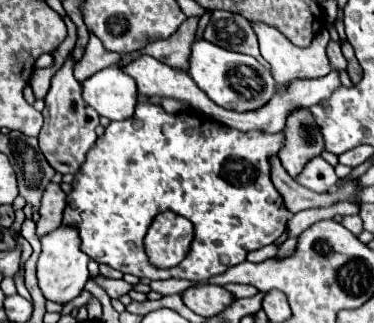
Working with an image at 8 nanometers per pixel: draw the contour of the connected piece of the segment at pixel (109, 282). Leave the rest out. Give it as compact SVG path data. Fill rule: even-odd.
M103 275L93 277L93 281L95 281L97 285L101 285L111 299L117 299L117 297L121 297L121 295L125 295L125 293L129 293L129 291L133 289L133 287L131 287L129 283L125 283L123 279L109 279L109 277L103 277Z

